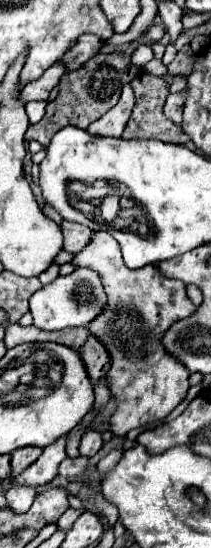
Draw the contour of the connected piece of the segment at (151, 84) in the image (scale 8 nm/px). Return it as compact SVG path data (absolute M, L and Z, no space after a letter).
M140 73L138 77L132 79L132 89L136 93L136 105L132 109L132 117L122 133L124 139L158 139L158 141L166 141L166 143L178 143L184 145L190 137L182 131L182 127L178 127L176 123L172 123L166 115L164 115L164 101L168 95L168 83L162 77L150 75L150 73Z

